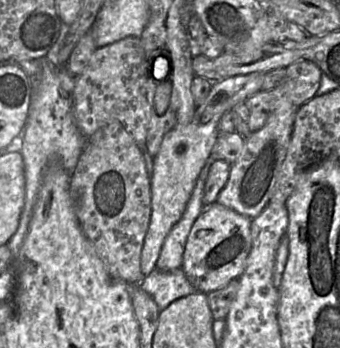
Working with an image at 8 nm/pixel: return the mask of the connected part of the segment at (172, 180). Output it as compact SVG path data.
M252 73L213 82L204 102L196 106L192 120L186 125L173 128L164 135L159 151L153 158L153 170L150 176L151 220L144 238L140 260L140 268L144 276L156 268L167 235L186 209L196 179L218 138L217 126L220 118L235 105L243 103L248 97L258 93L261 90L263 76L262 73Z

